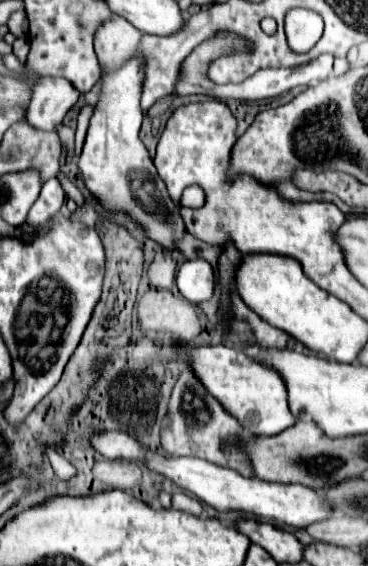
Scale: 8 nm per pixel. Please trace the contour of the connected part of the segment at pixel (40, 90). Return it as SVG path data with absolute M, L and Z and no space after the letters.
M39 78L33 84L33 96L27 110L27 120L41 130L55 130L69 108L75 106L81 92L67 78Z

